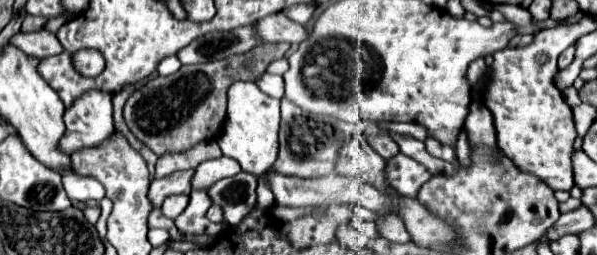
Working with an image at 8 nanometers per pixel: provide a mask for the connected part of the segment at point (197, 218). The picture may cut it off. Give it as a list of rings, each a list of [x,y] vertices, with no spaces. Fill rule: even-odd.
[[[199,189],[199,191],[191,191],[191,201],[187,205],[187,209],[175,219],[175,225],[179,229],[181,235],[209,235],[216,237],[225,229],[222,223],[211,223],[207,219],[207,209],[211,207],[209,203],[209,191],[207,189]]]

